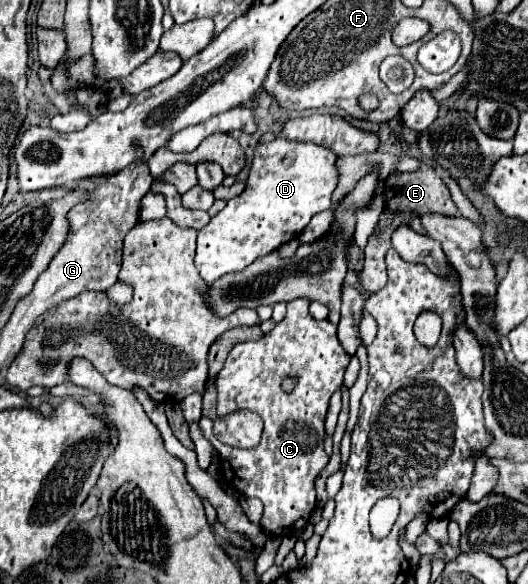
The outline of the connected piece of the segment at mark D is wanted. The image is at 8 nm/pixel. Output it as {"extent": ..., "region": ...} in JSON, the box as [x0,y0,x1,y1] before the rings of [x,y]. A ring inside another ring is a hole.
{"extent":[196,138,338,282],"region":[[[276,138],[274,142],[258,142],[254,148],[254,160],[248,176],[248,188],[234,200],[226,204],[226,208],[216,214],[204,228],[198,230],[198,246],[196,246],[196,268],[204,282],[214,282],[224,274],[244,270],[256,258],[266,256],[278,250],[282,244],[296,238],[302,228],[312,220],[314,214],[330,208],[330,196],[338,184],[338,168],[336,158],[330,148],[322,148],[320,144],[296,142]]]}

